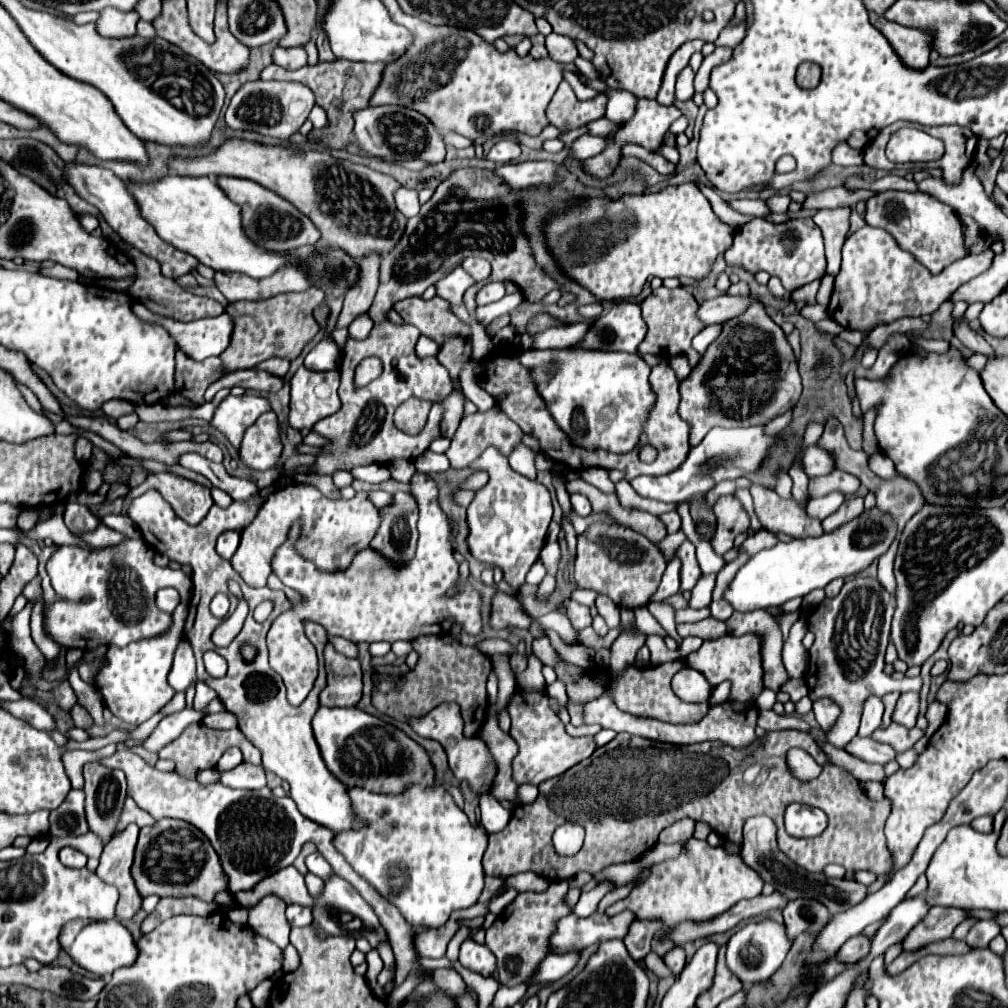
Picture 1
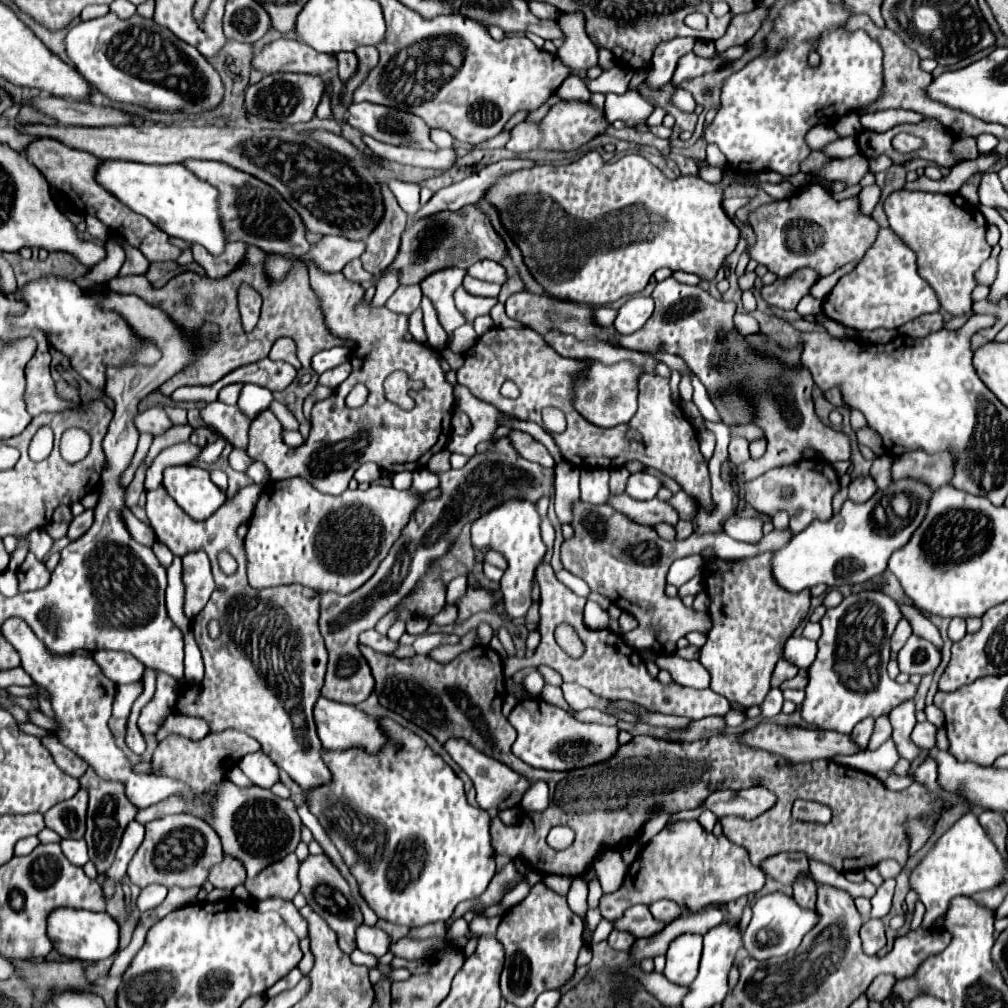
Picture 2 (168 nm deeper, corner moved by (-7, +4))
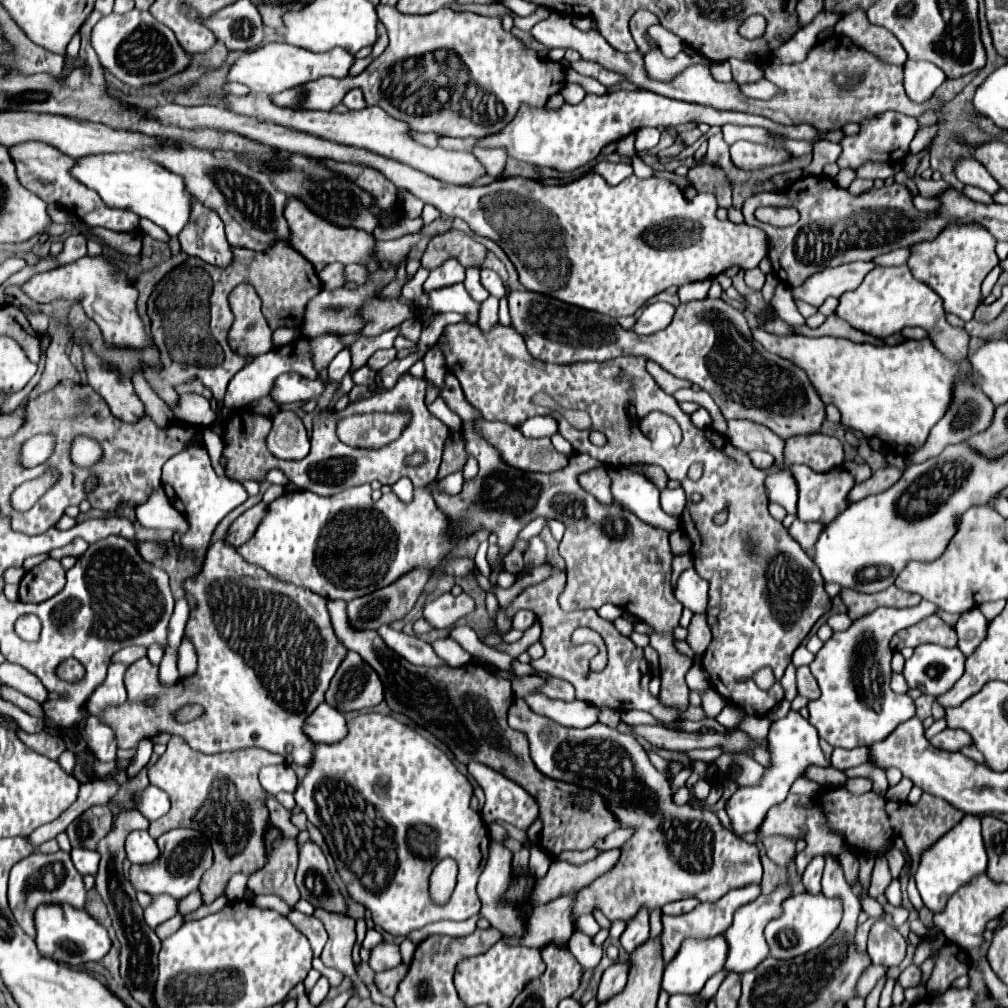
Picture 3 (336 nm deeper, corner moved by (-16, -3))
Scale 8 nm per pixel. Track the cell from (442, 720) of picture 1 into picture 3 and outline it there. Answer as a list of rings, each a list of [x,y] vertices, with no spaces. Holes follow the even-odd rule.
[[[468,763],[468,771],[484,789],[486,803],[480,813],[486,825],[494,821],[506,821],[526,831],[538,817],[536,801],[518,783],[512,783],[512,779],[480,763]]]

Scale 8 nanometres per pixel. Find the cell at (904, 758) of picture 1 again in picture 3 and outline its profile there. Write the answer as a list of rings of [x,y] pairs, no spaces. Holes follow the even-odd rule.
[[[902,779],[898,785],[894,785],[894,787],[890,787],[886,791],[886,799],[892,799],[892,801],[900,801],[902,803],[902,801],[906,801],[910,789],[912,789],[912,781]]]

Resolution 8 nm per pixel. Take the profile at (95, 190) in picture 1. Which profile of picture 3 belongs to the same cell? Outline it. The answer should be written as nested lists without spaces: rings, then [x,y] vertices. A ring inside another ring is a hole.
[[[36,141],[14,145],[10,147],[10,153],[16,165],[20,183],[32,193],[36,193],[40,199],[44,199],[46,203],[62,205],[66,211],[74,213],[78,219],[82,219],[86,225],[92,225],[92,227],[98,225],[98,227],[106,227],[120,233],[142,233],[138,215],[132,215],[132,211],[108,207],[100,199],[100,195],[96,195],[96,191],[84,187],[78,179],[72,177],[72,167],[76,165],[76,159],[64,155],[62,151],[56,151],[56,147],[50,147],[46,143],[36,143]]]

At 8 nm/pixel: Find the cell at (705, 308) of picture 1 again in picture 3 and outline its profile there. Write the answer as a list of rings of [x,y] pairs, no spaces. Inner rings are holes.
[[[846,263],[840,267],[824,269],[816,275],[810,275],[800,287],[792,287],[792,297],[798,301],[806,301],[814,307],[820,307],[826,297],[840,297],[842,293],[858,287],[866,273],[874,269],[874,263]]]

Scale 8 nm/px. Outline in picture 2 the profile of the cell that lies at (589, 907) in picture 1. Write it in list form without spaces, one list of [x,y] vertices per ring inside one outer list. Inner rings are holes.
[[[607,850],[599,856],[599,860],[593,862],[601,888],[603,892],[613,892],[615,888],[619,888],[619,884],[623,882],[623,876],[627,874],[627,864],[623,862],[621,854],[615,850]]]

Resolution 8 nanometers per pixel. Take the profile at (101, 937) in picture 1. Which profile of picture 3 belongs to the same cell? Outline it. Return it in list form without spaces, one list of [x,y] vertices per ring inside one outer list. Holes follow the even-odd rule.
[[[40,905],[34,913],[34,923],[36,945],[40,947],[40,953],[44,953],[44,957],[52,957],[72,967],[84,965],[88,961],[100,961],[112,947],[112,939],[106,927],[82,909],[74,909],[68,905]]]

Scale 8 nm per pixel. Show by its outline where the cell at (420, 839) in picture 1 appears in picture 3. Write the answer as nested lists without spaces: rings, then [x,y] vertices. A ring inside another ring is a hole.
[[[357,713],[349,714],[346,739],[334,745],[316,743],[314,761],[298,785],[294,799],[308,821],[324,835],[342,881],[350,895],[372,911],[376,927],[382,927],[394,937],[408,937],[412,931],[430,923],[442,919],[464,921],[480,913],[476,883],[488,859],[490,835],[480,813],[470,807],[472,785],[460,775],[446,753],[408,725],[380,713],[364,713],[358,717]],[[446,857],[458,861],[458,883],[448,903],[438,905],[430,897],[428,879],[432,867]]]

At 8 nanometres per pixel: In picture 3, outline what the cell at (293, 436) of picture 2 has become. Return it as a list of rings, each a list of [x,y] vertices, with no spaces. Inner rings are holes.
[[[280,411],[268,435],[268,449],[278,459],[304,459],[310,451],[310,439],[302,419],[292,411]]]

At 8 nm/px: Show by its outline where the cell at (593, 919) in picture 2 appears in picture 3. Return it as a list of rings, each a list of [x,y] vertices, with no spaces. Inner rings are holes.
[[[574,931],[574,935],[568,941],[568,947],[570,947],[572,955],[578,959],[578,963],[584,967],[584,971],[594,969],[600,963],[602,955],[604,955],[604,949],[594,945],[592,937],[588,937],[580,931]]]

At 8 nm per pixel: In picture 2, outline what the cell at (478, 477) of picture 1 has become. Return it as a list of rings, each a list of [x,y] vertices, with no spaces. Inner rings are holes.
[[[417,468],[413,472],[413,482],[407,490],[397,490],[393,486],[371,484],[367,490],[345,490],[339,496],[321,494],[303,478],[291,478],[281,482],[267,482],[259,502],[249,520],[249,532],[245,536],[247,550],[247,574],[253,588],[281,586],[281,584],[303,584],[317,592],[337,592],[349,594],[363,586],[377,570],[381,560],[387,556],[401,530],[407,526],[415,508],[423,502],[423,494],[437,488],[439,480],[427,468]]]

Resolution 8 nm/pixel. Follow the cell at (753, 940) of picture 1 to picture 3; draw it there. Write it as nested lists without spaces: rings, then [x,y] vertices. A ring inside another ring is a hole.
[[[802,893],[802,895],[788,897],[782,903],[780,917],[772,919],[764,931],[770,947],[770,955],[776,959],[792,959],[820,947],[838,927],[840,919],[842,919],[842,907],[838,899],[828,899],[822,893],[820,895]]]

